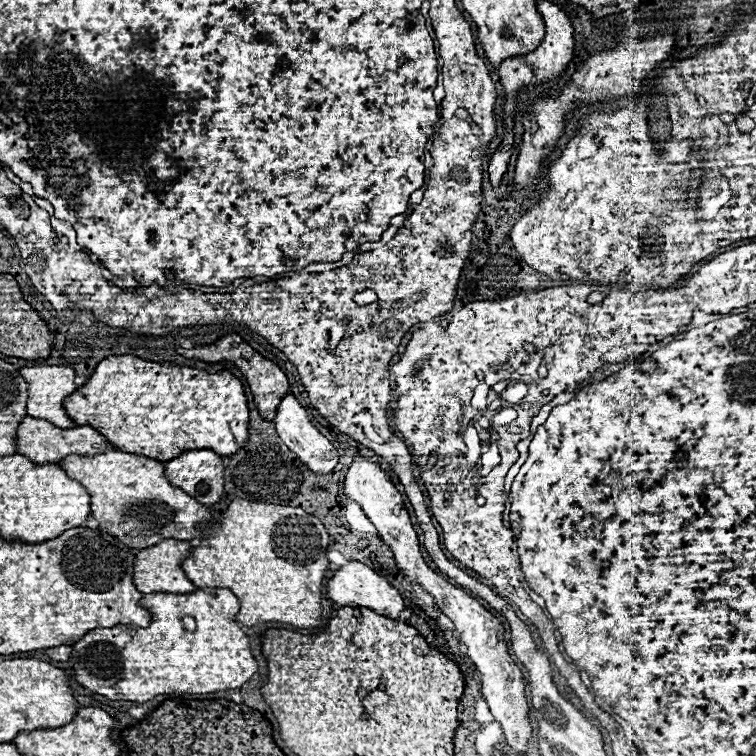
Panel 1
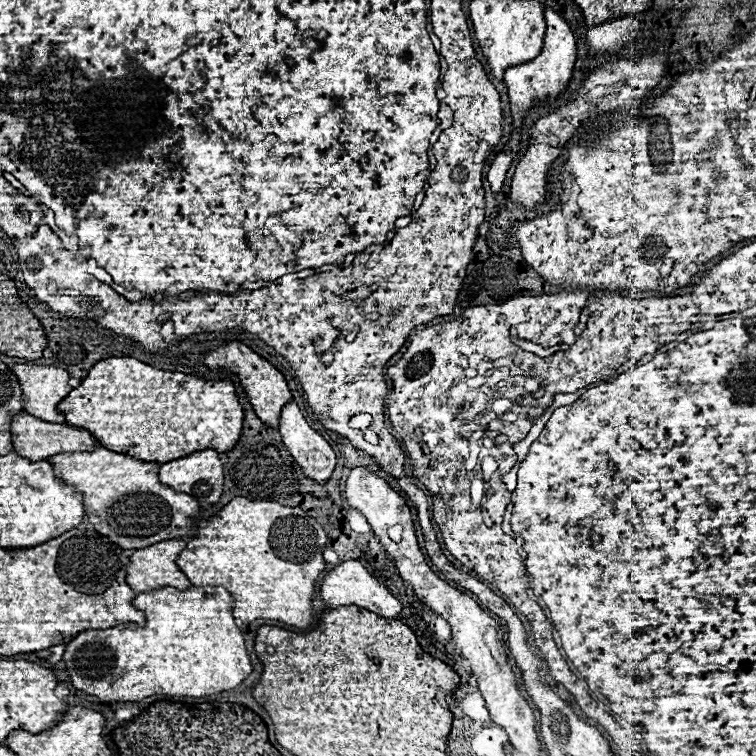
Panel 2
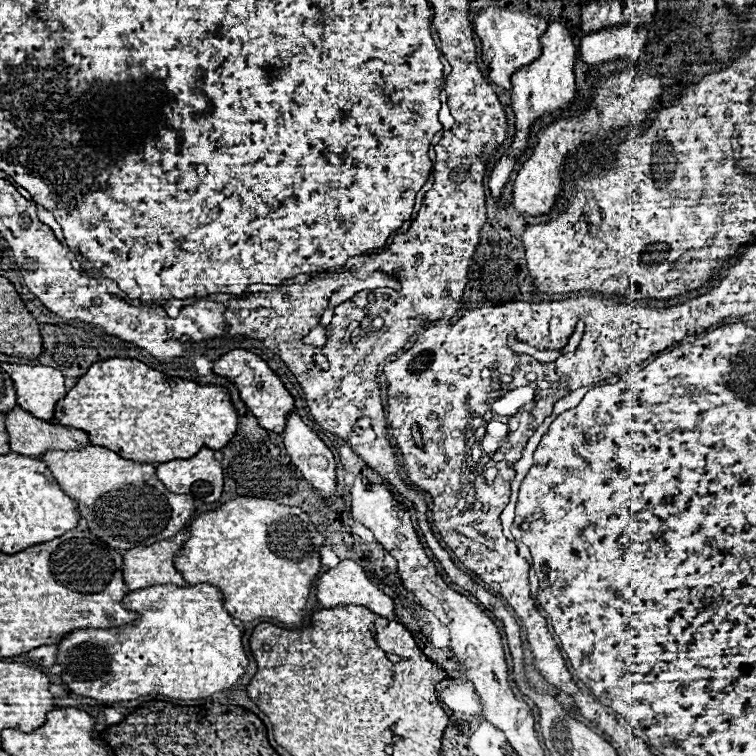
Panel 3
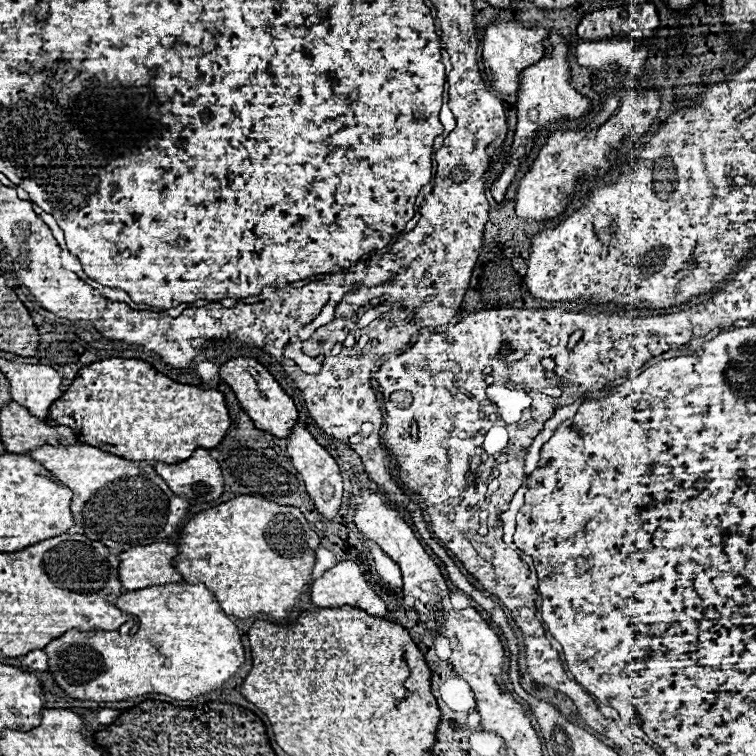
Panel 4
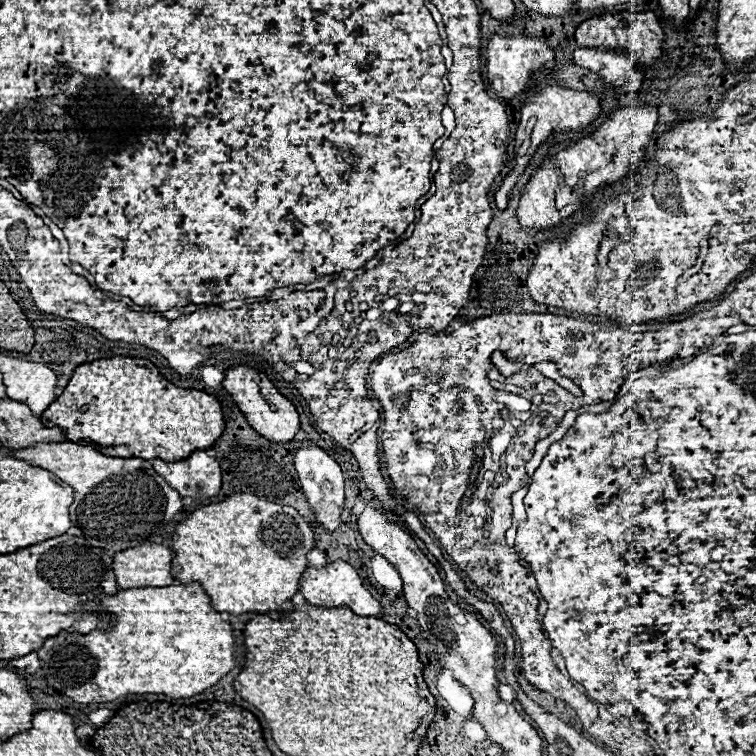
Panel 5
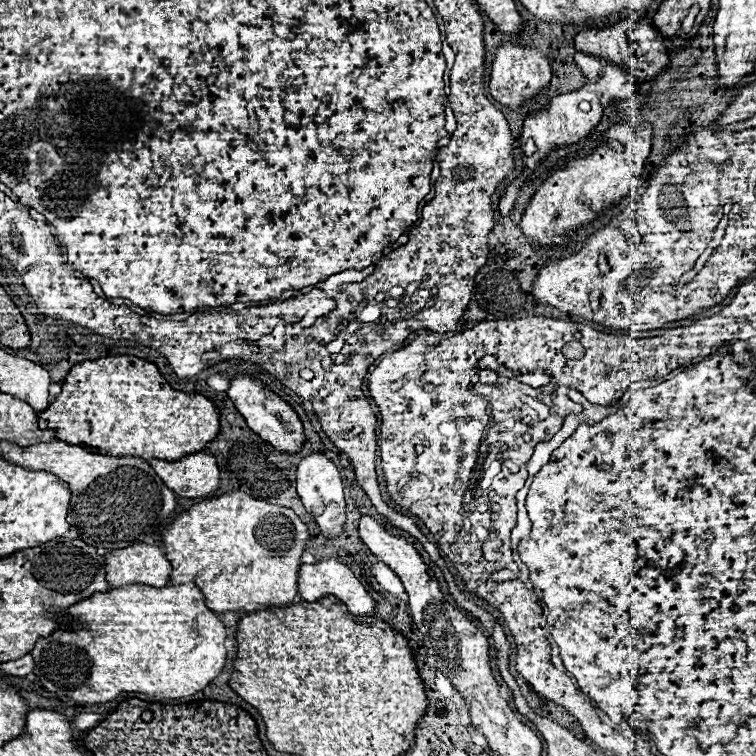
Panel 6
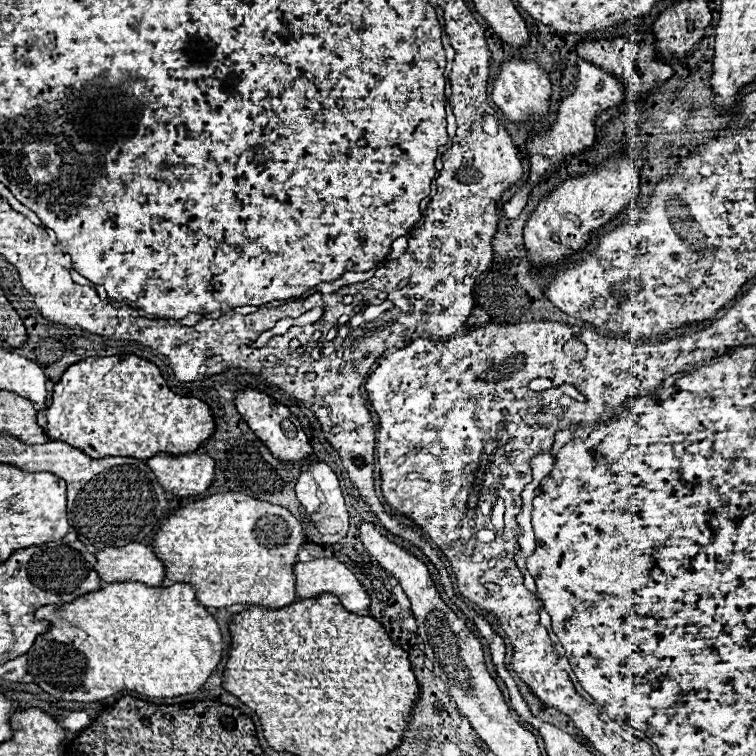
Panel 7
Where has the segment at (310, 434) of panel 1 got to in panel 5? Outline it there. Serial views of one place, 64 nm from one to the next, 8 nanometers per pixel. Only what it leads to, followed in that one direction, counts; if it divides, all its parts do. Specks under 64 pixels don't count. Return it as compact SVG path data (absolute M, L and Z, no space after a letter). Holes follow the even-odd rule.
M304 442L302 446L296 448L294 466L296 466L296 472L300 476L302 492L308 500L308 508L316 514L318 522L328 532L338 530L340 524L342 524L342 506L344 506L344 478L342 478L340 466L324 450L320 450L320 448L316 448L314 444L308 444L308 442Z

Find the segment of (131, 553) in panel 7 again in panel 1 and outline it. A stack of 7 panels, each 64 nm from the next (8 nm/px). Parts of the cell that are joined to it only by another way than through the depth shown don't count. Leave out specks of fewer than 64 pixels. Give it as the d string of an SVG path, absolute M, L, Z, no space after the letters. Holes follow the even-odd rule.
M174 538L140 550L134 560L134 586L142 594L194 592L196 586L186 578L180 568L180 560L186 556L186 552L190 552L190 542Z

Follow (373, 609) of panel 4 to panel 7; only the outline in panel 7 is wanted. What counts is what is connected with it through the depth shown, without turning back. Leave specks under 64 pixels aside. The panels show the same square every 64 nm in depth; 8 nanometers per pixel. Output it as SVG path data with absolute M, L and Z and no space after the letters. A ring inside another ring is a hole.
M314 558L310 562L294 564L296 594L300 598L314 598L322 592L340 598L348 612L364 616L370 598L356 576L336 558Z

